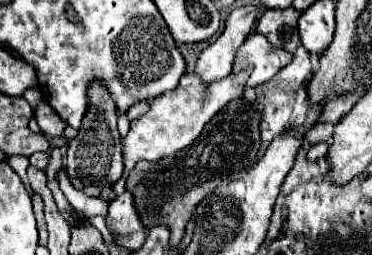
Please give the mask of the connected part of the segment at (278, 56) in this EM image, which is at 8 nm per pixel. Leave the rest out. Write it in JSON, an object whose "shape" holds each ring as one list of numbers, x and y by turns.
{"shape":[[253,33,239,47,237,57,235,57,235,65,233,65,233,73,245,69,247,65,253,65,253,71,251,71,247,85,257,87,257,85,269,81,279,69,289,65,291,57,293,55,289,51,273,47,269,43,269,39,265,39,265,35]]}

